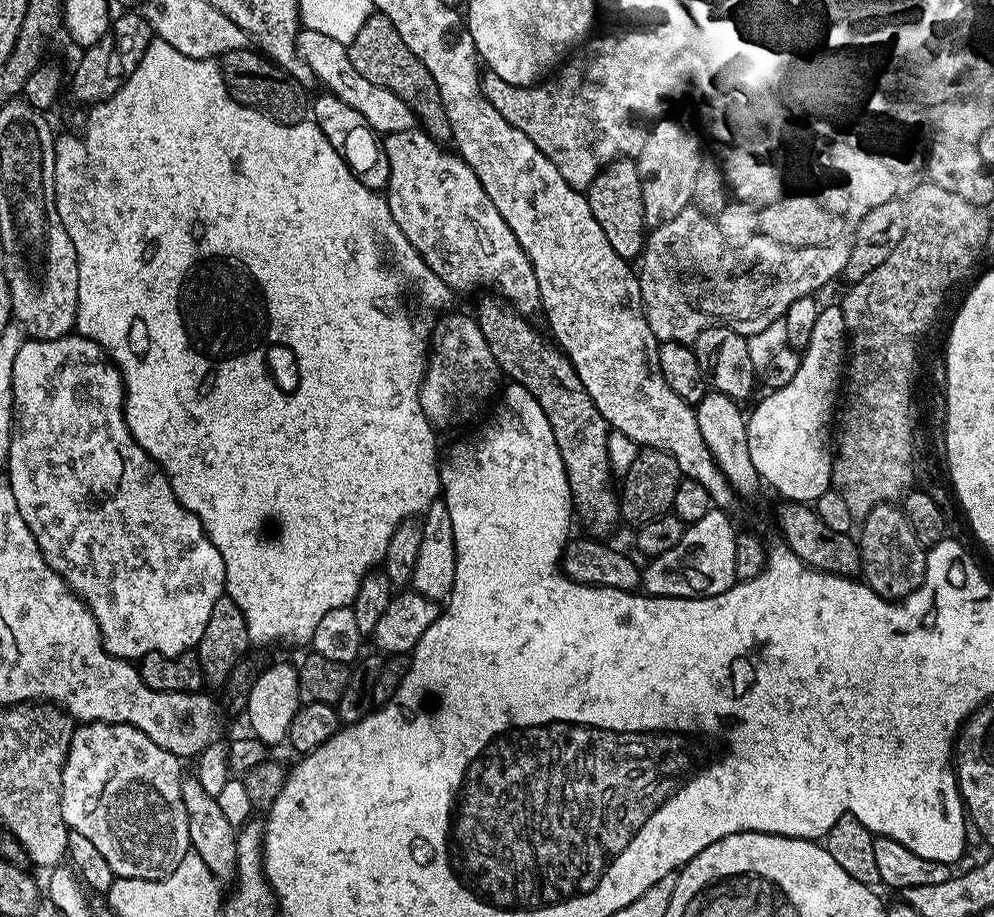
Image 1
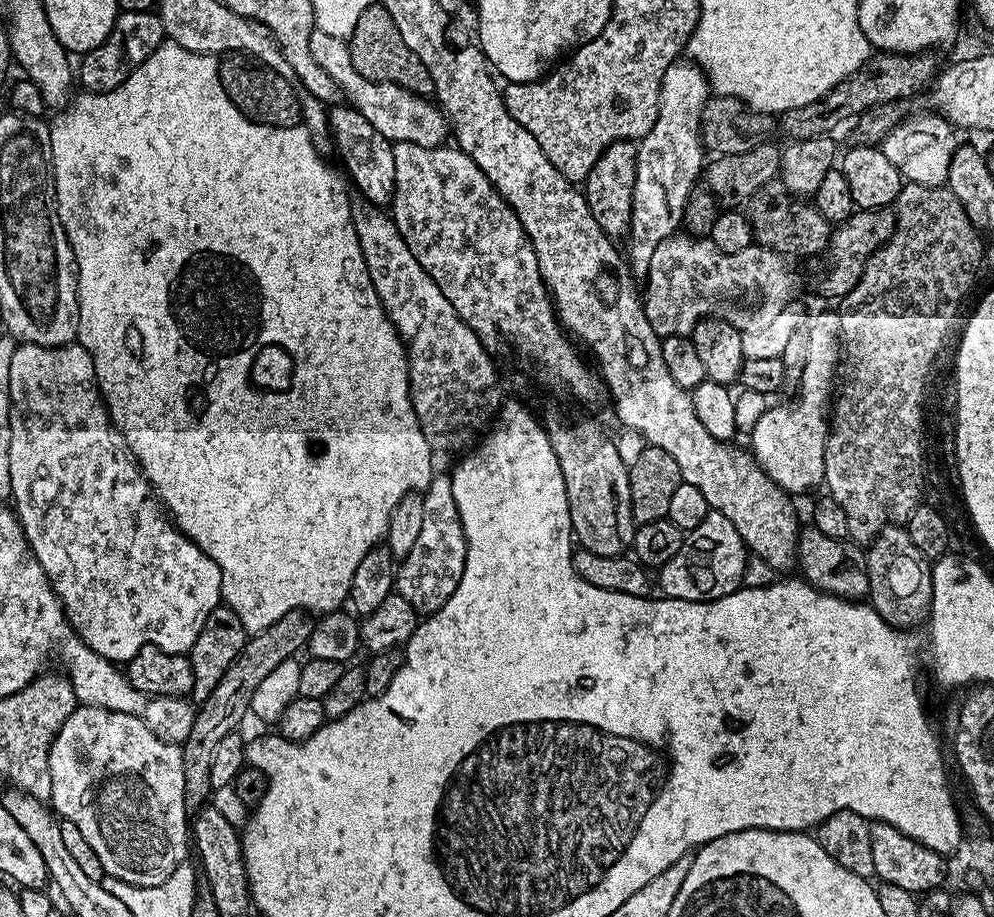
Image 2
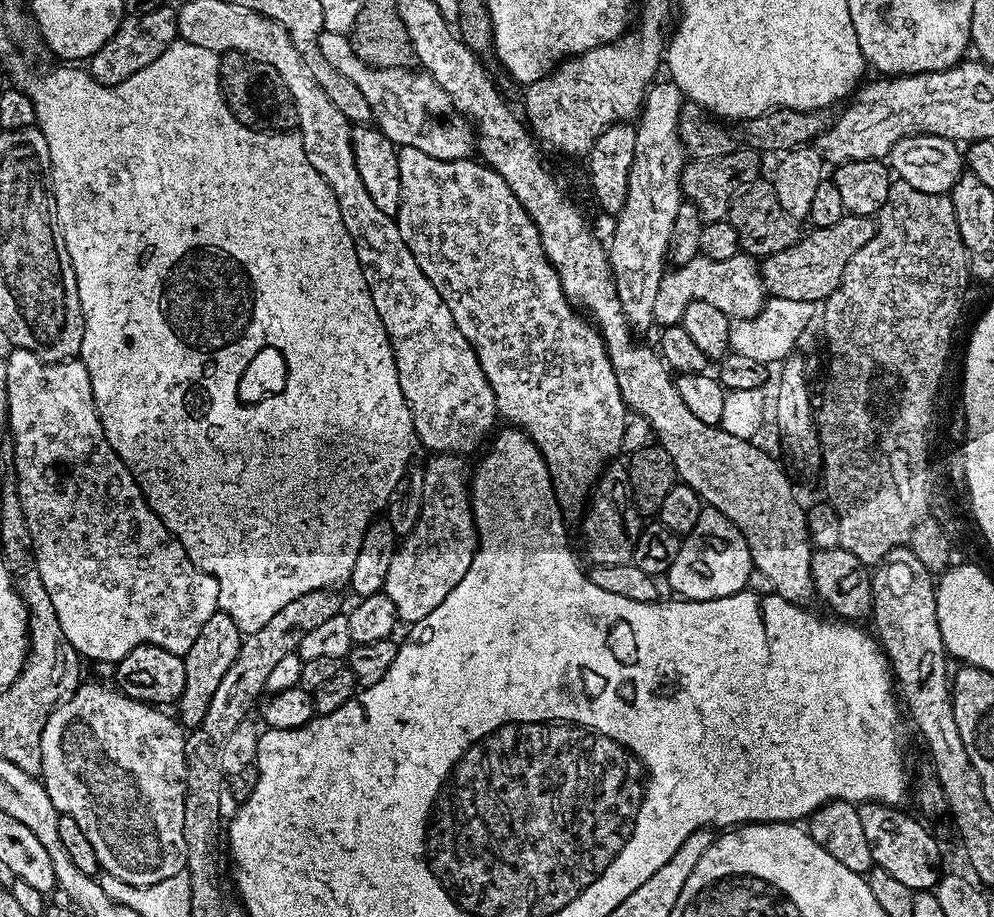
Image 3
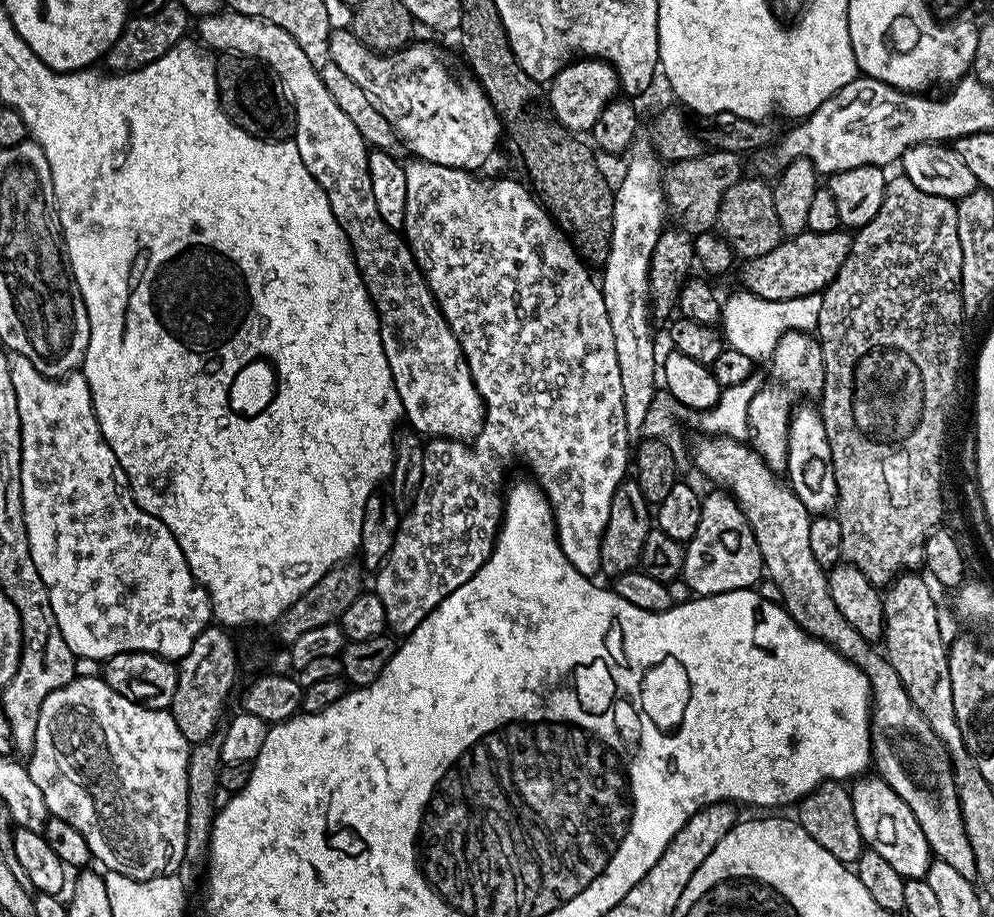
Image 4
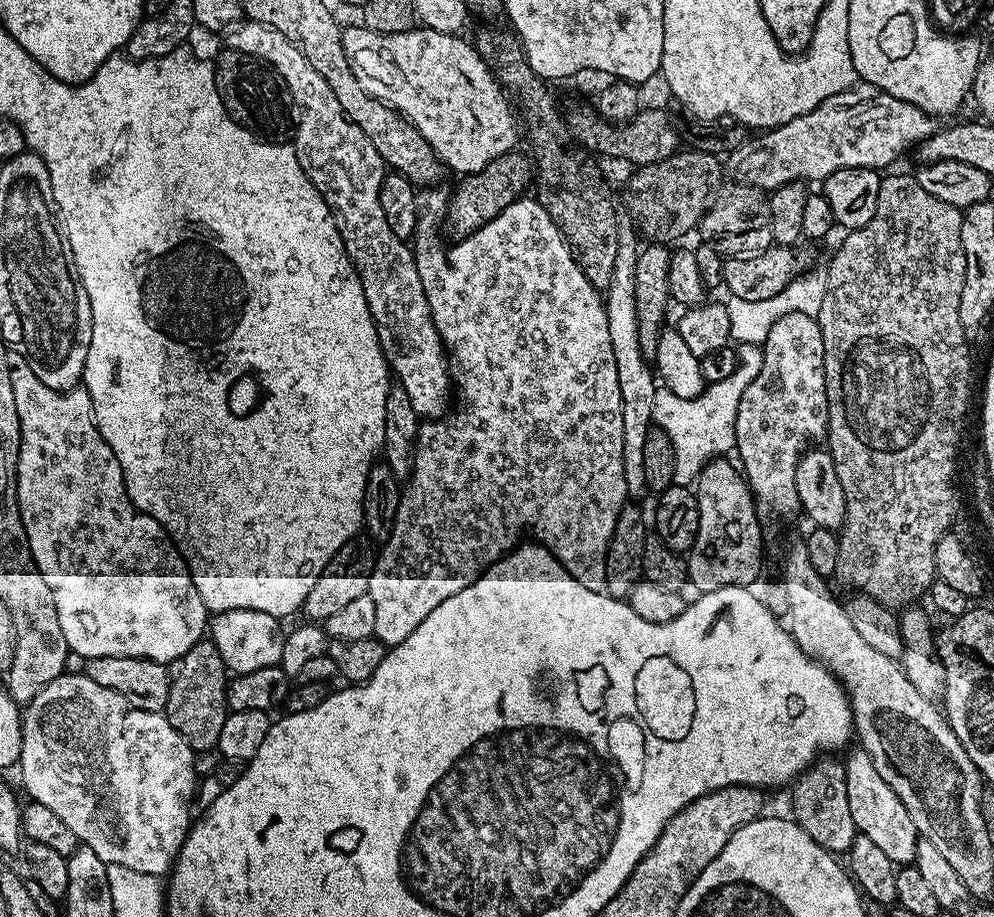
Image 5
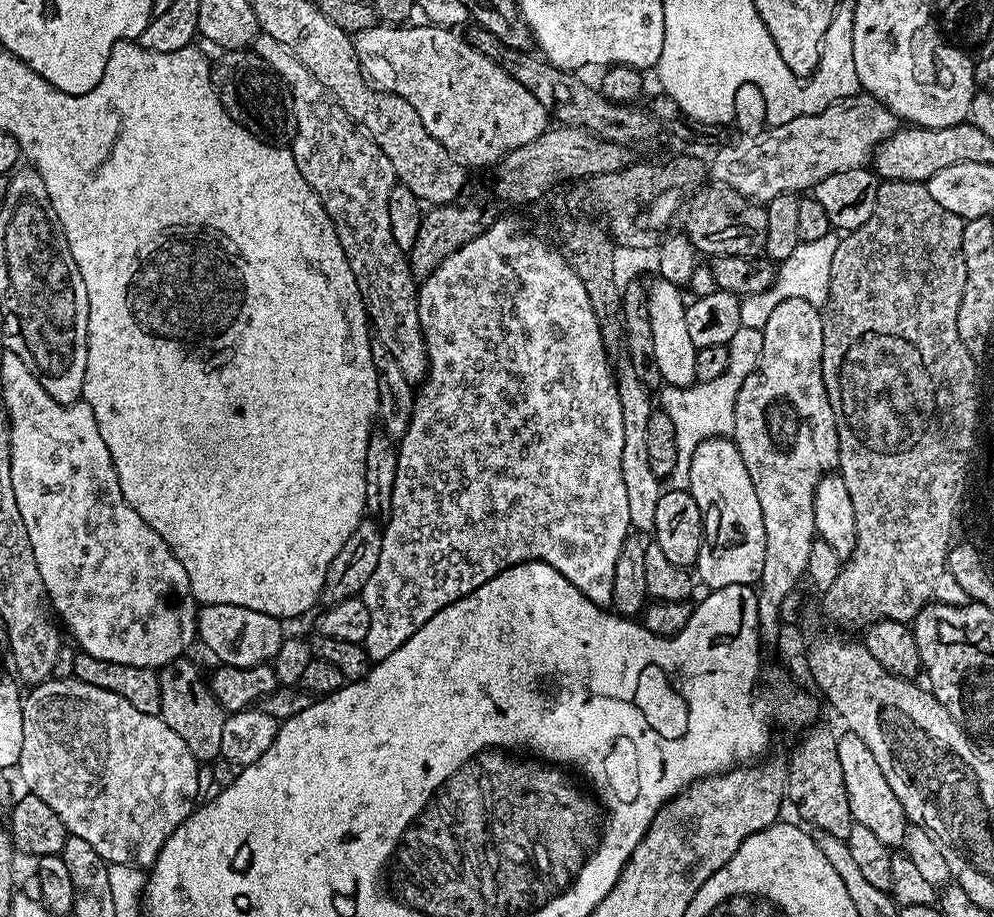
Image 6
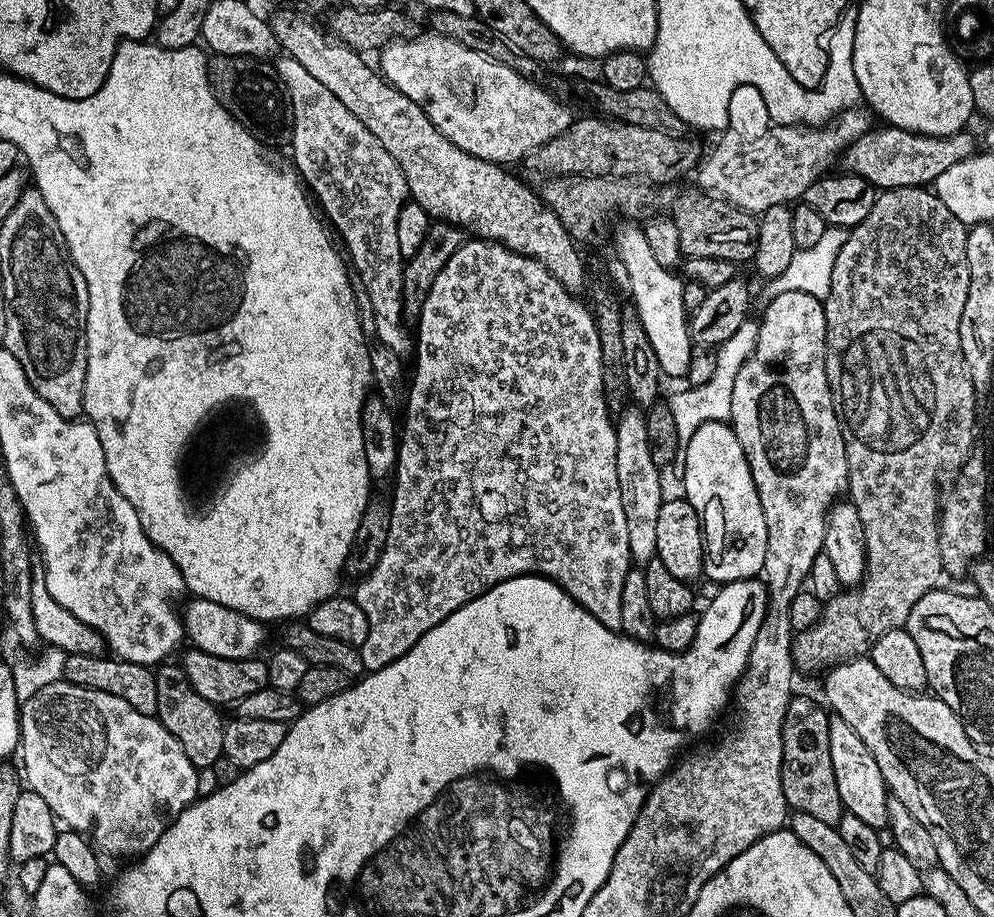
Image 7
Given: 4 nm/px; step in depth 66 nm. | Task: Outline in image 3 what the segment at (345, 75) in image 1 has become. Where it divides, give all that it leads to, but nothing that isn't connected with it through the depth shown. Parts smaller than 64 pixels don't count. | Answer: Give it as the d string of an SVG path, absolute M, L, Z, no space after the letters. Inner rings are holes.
M321 32L318 46L322 50L322 58L326 58L326 62L330 62L334 70L338 70L338 74L346 74L346 78L350 78L350 82L354 82L354 86L362 90L362 98L366 98L366 102L370 102L372 107L375 127L386 134L392 144L400 148L422 150L422 154L430 154L430 158L443 160L466 160L473 155L473 125L457 112L446 90L442 90L442 86L438 86L438 82L434 82L434 78L427 72L413 71L412 68L372 68L354 54L351 39L343 32Z

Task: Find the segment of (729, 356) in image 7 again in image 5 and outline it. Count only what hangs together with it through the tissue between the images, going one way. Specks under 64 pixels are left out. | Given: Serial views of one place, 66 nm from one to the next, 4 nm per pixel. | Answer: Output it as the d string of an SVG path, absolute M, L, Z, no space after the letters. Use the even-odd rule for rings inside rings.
M740 344L736 357L738 366L730 378L723 382L707 385L700 396L680 398L669 394L658 394L654 398L654 414L652 423L669 435L676 453L673 485L688 486L703 472L709 460L721 454L731 453L736 446L736 419L738 418L738 402L742 394L746 394L746 386L758 378L758 370L762 370L764 350L758 344Z

